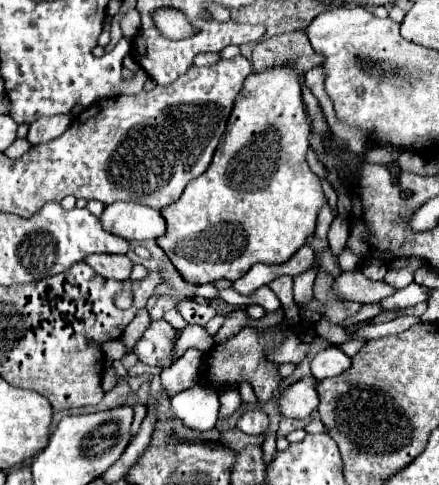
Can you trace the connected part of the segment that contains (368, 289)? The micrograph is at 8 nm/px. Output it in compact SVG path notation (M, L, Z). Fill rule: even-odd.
M360 270L340 274L332 282L332 290L336 298L340 300L350 300L350 302L360 302L360 304L380 302L380 298L386 298L388 294L394 292L394 288L388 286L386 282L368 280Z

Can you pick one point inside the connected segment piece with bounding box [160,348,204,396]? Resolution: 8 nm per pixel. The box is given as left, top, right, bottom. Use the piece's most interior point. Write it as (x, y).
(181, 375)

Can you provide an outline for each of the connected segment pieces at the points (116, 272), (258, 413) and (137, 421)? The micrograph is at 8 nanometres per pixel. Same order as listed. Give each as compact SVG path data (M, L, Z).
M90 254L84 258L88 266L92 266L100 276L104 278L114 278L114 280L128 280L132 262L122 254L122 256L112 256L112 254Z
M250 410L238 420L238 428L252 436L262 436L268 430L268 416L262 410Z
M134 404L134 422L132 422L132 430L130 430L130 438L134 438L136 434L138 434L138 428L140 428L140 424L142 424L142 420L144 420L144 416L146 416L146 406L144 404Z

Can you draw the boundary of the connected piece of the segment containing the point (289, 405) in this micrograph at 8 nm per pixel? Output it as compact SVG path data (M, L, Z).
M306 378L290 388L286 388L280 396L278 408L288 418L306 418L318 408L318 394L316 394L316 380Z

